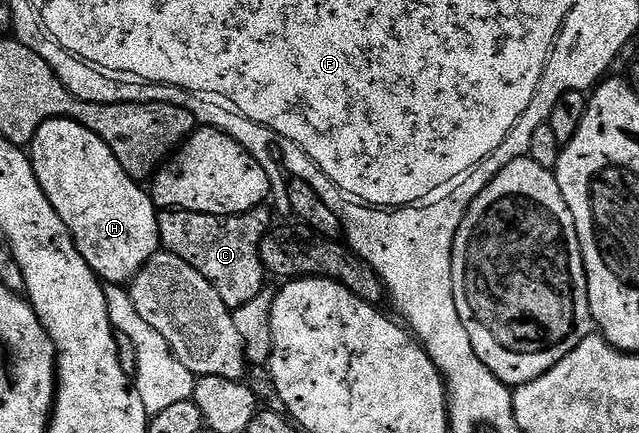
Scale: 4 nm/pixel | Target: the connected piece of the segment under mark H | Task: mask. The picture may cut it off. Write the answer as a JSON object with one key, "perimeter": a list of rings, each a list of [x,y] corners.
{"perimeter":[[[51,118],[34,136],[30,147],[30,157],[34,176],[38,176],[38,184],[50,200],[54,212],[66,224],[72,233],[78,252],[90,264],[90,268],[101,280],[108,284],[128,284],[135,278],[136,273],[151,260],[161,249],[160,229],[158,228],[158,213],[152,202],[152,195],[144,190],[137,179],[131,178],[122,168],[118,156],[90,128],[78,124],[72,118]]]}

